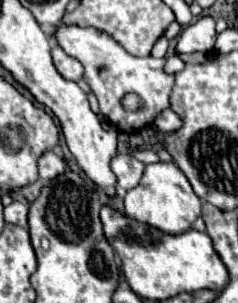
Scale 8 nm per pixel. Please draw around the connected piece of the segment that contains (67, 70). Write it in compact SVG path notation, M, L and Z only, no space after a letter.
M58 45L52 47L52 59L54 59L54 67L58 69L58 73L68 79L68 81L80 81L84 75L84 67L80 65L78 59L66 55Z

